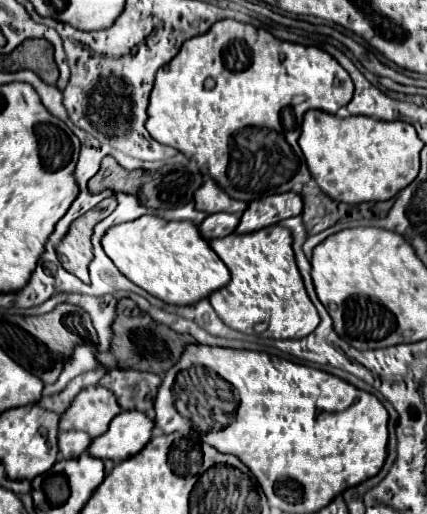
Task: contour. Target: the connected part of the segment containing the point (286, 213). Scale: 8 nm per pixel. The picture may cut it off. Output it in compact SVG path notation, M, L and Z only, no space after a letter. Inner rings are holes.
M293 191L283 193L283 195L269 195L269 197L255 199L245 209L241 223L237 227L237 233L259 231L259 229L275 225L283 219L301 215L301 211L303 211L303 199L301 199L301 195L297 195Z

